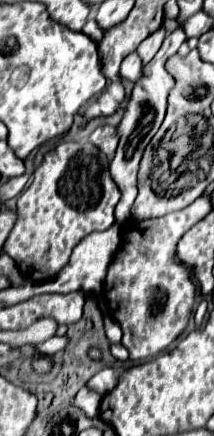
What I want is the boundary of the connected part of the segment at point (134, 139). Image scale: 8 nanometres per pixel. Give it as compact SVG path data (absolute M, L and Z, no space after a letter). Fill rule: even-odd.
M177 27L177 31L173 31L165 37L159 53L145 65L143 77L135 83L133 93L129 97L129 103L125 107L125 115L123 115L121 123L117 125L119 147L117 147L117 153L115 153L109 169L111 169L113 181L121 189L121 201L117 203L117 209L115 209L115 217L119 223L125 223L129 219L129 209L137 197L137 169L139 169L143 149L147 147L151 137L161 127L161 121L163 121L165 109L167 109L167 97L169 97L169 91L173 89L173 83L175 83L171 73L167 73L167 69L165 69L165 61L177 53L177 49L181 47L181 43L185 43L185 39L187 39L187 35L185 35L183 27Z

